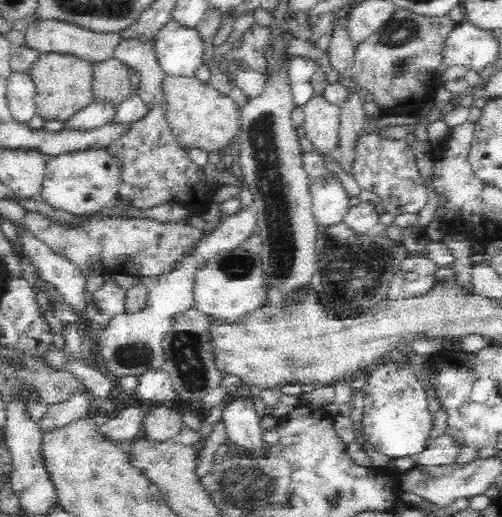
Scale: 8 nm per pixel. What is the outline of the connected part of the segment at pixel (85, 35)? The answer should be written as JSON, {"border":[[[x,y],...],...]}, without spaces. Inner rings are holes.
{"border":[[[34,19],[29,23],[26,31],[26,46],[33,48],[41,53],[60,53],[65,55],[72,55],[91,63],[101,63],[109,58],[114,57],[114,51],[122,42],[119,34],[102,34],[95,33],[73,24],[66,22],[49,21],[35,21]]]}

